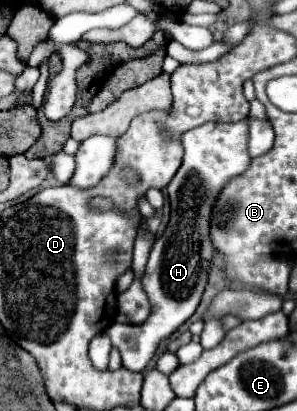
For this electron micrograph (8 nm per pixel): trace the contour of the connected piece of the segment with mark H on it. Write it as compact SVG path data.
M246 121L206 123L184 133L182 143L182 167L166 187L172 207L170 223L164 235L154 241L146 271L142 275L142 289L150 299L150 315L140 325L116 323L106 329L112 347L120 351L122 365L130 371L144 371L148 361L154 357L160 341L170 337L196 311L208 281L208 257L214 255L214 247L208 237L212 205L230 177L244 173L250 163Z

